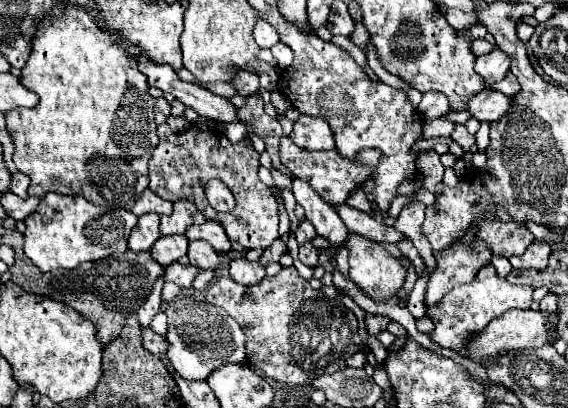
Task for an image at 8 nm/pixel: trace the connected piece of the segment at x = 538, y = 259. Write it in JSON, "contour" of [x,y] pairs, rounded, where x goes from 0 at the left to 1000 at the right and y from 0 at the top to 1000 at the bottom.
{"contour":[[[937,593],[919,627],[901,627],[898,647],[905,657],[951,662],[951,657],[958,657],[965,647],[965,627],[968,627],[968,598],[961,598],[961,593]]]}

